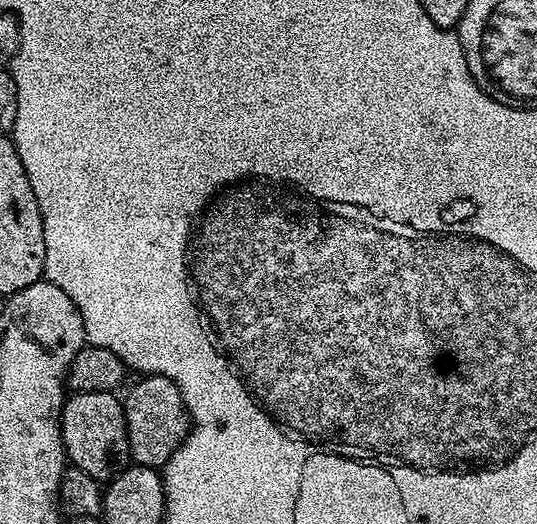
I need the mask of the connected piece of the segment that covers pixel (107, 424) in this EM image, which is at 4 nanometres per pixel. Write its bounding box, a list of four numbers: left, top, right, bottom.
[59,391,129,481]

